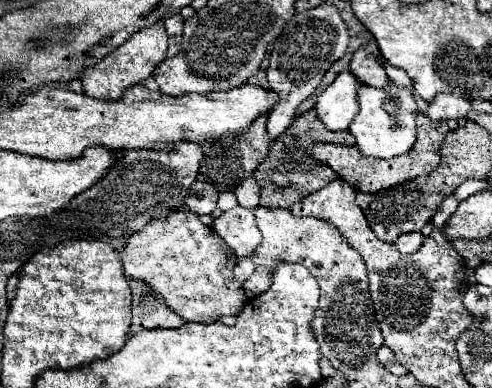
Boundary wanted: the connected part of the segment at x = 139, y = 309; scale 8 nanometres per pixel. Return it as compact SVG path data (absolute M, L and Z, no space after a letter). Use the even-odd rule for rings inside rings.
M129 280L133 292L133 324L131 334L137 334L145 328L179 328L183 326L183 318L171 310L165 300L147 286L143 280Z

